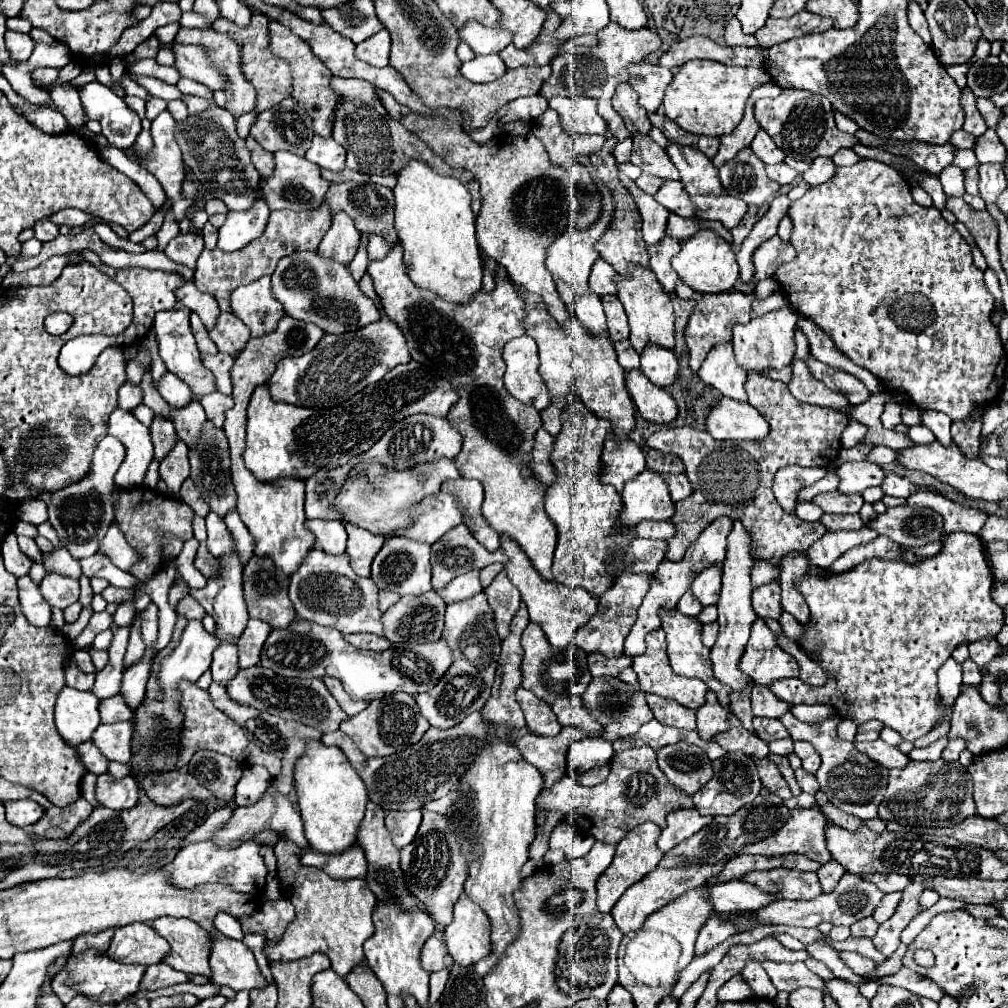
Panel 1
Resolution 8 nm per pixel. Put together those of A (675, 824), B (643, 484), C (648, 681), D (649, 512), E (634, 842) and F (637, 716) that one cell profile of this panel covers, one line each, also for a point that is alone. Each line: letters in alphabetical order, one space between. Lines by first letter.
A
B D
C
E
F

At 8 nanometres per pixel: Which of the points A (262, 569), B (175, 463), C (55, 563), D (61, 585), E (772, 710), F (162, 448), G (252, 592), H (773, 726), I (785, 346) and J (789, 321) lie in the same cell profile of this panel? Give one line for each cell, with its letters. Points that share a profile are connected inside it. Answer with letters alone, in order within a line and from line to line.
A G
B
C
D
E
F
H
I J

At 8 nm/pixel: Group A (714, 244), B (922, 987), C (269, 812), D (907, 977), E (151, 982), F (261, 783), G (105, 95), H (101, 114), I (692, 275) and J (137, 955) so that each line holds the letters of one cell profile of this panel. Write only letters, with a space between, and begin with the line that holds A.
A I
B D
C
E
F
G H
J

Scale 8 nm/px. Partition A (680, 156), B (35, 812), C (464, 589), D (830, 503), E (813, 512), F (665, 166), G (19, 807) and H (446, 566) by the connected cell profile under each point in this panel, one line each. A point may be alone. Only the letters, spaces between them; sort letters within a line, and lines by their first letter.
A
B G
C
D
E
F
H

